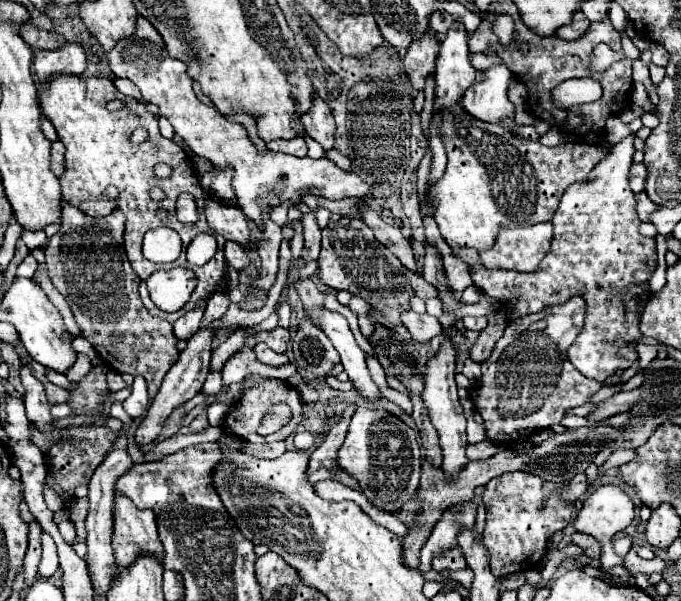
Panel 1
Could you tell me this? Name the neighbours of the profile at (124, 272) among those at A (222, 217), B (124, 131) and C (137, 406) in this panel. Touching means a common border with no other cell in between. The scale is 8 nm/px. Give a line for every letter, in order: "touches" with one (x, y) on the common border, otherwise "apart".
A: apart
B: touches (125, 254)
C: touches (146, 383)

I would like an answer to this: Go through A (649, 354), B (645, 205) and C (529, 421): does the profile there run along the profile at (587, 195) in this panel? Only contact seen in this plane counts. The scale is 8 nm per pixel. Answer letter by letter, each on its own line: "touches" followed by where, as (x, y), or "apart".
A: touches (636, 350)
B: touches (636, 208)
C: touches (575, 339)

